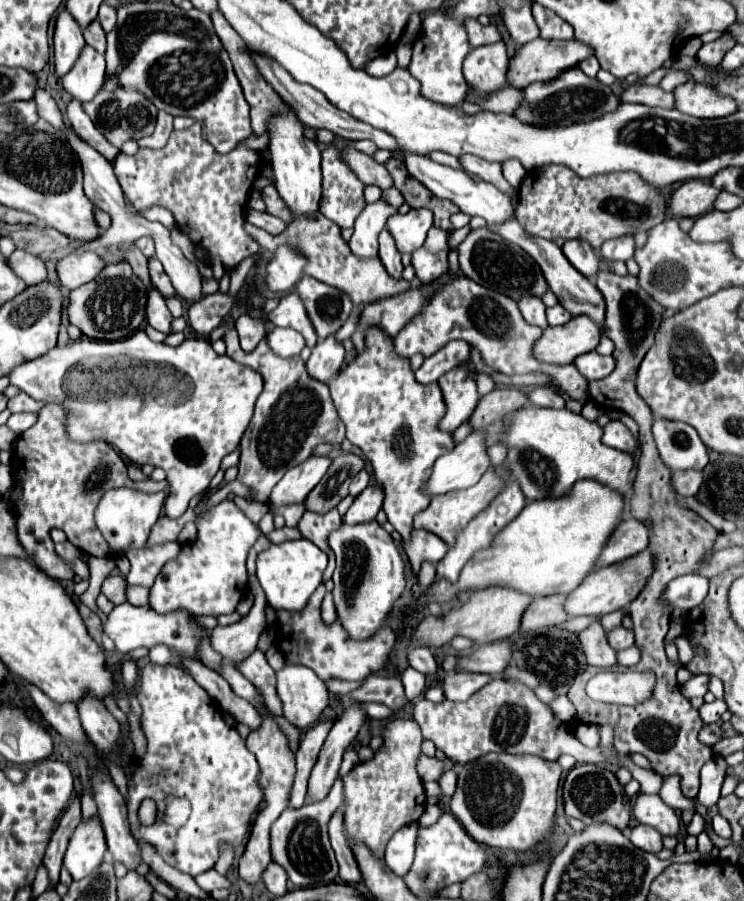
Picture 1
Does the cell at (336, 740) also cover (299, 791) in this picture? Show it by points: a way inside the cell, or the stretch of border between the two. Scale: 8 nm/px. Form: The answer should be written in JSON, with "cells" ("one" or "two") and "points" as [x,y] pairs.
{"cells":"two","points":[[306,802],[311,771],[315,763],[317,763],[319,753],[335,721]]}

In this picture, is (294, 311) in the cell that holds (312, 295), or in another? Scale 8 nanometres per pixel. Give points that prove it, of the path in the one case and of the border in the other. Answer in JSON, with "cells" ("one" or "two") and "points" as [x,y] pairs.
{"cells":"two","points":[[293,291],[298,293],[298,296],[302,299],[302,304],[305,304],[309,319],[316,329],[318,340]]}

